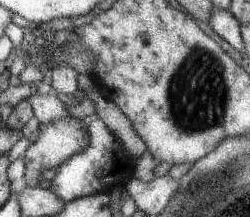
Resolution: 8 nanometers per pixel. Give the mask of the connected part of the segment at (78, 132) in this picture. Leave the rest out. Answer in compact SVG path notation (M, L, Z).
M76 117L40 124L38 140L24 154L26 173L22 179L28 187L38 187L40 174L66 162L72 154L88 146L86 125Z

